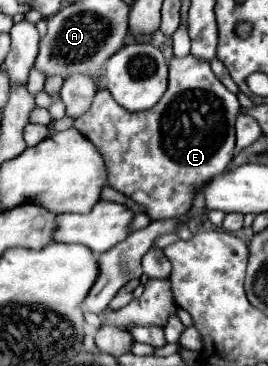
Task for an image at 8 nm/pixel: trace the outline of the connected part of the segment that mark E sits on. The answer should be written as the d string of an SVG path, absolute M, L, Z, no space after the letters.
M192 55L188 57L172 57L170 61L170 83L168 83L168 89L166 93L162 95L162 99L148 111L136 111L136 113L130 113L130 111L124 111L114 99L112 95L108 93L108 89L100 89L90 105L90 109L80 115L76 121L74 121L74 127L86 137L92 141L92 145L96 145L96 149L100 151L100 155L104 157L106 161L106 171L108 171L108 185L120 193L124 193L126 197L130 197L132 201L136 201L138 205L142 205L146 209L146 215L152 219L152 221L158 221L158 219L164 219L164 217L180 217L184 213L188 213L188 209L192 207L192 197L194 197L194 191L198 189L198 185L204 185L208 179L212 179L214 175L220 175L222 171L228 169L230 161L234 159L234 141L236 141L236 135L234 135L234 121L240 113L240 103L238 103L238 97L234 93L230 93L218 79L216 75L212 73L210 65L206 61L200 61Z

